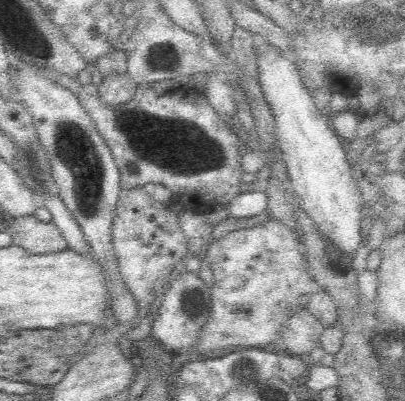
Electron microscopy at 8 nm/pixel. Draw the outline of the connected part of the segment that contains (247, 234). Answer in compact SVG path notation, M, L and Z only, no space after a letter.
M269 219L263 225L247 231L233 231L223 239L211 241L203 259L211 267L209 287L213 311L205 327L201 327L199 341L193 351L203 353L227 345L271 345L271 349L277 349L283 323L289 315L293 315L293 311L305 307L309 301L309 283L313 283L313 279L309 277L303 247L305 245L295 231L277 219Z

